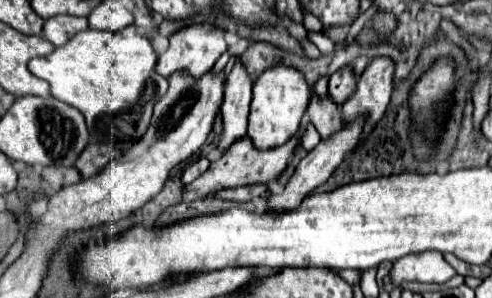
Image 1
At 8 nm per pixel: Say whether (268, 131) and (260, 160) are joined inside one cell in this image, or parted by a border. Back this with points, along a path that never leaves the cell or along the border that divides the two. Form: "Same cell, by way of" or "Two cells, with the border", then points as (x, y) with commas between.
Two cells, with the border (246, 136), (251, 138), (252, 144), (258, 150), (266, 151), (275, 147), (281, 147), (281, 145), (287, 144), (294, 136), (299, 135)

